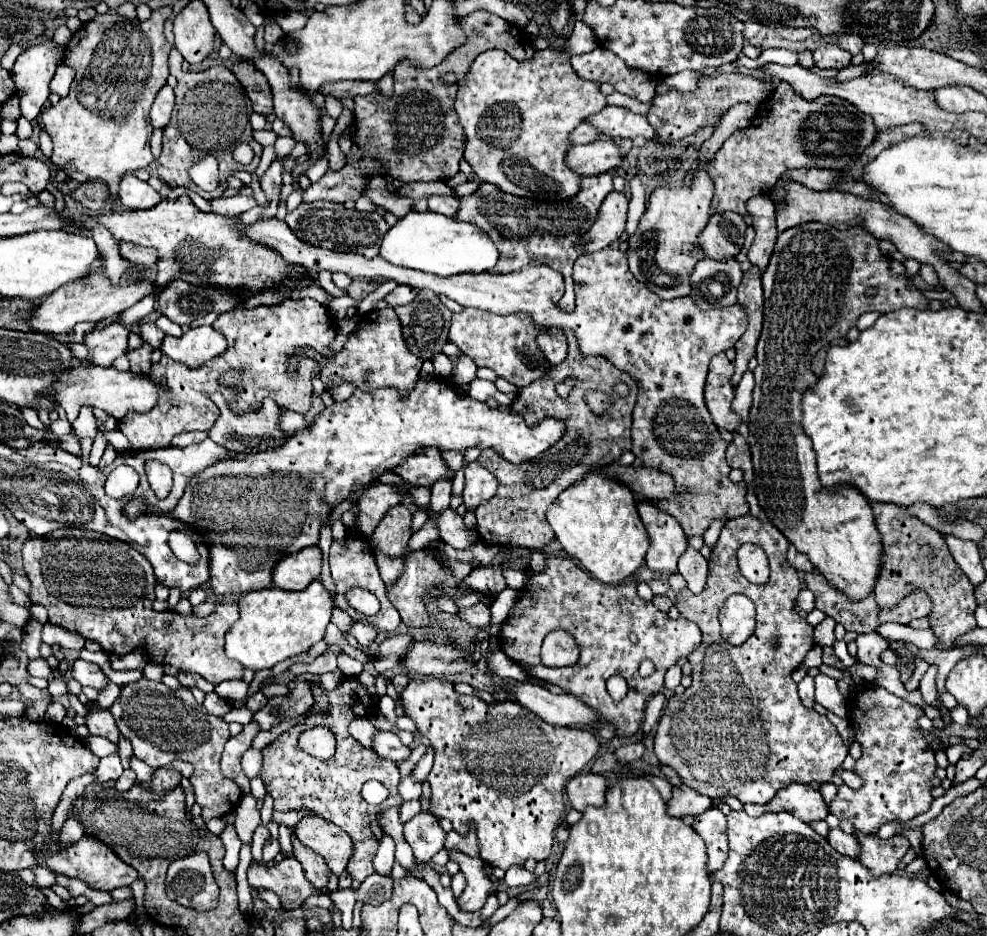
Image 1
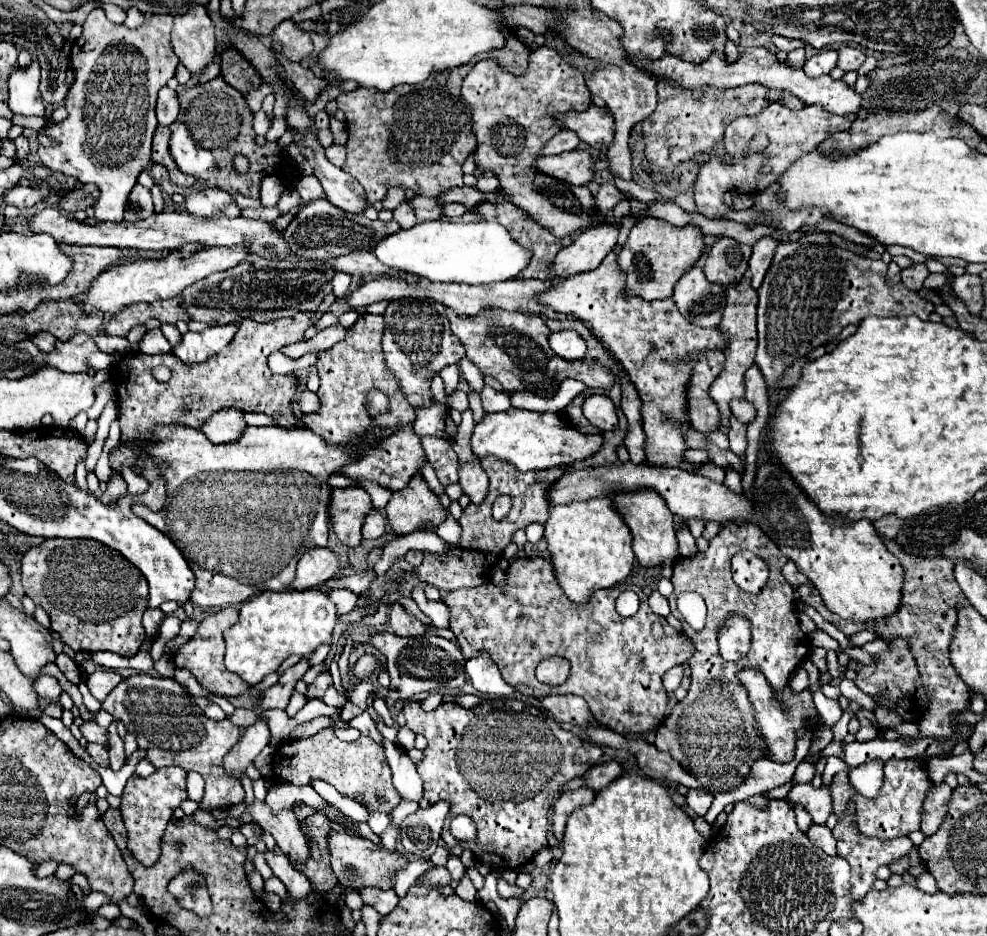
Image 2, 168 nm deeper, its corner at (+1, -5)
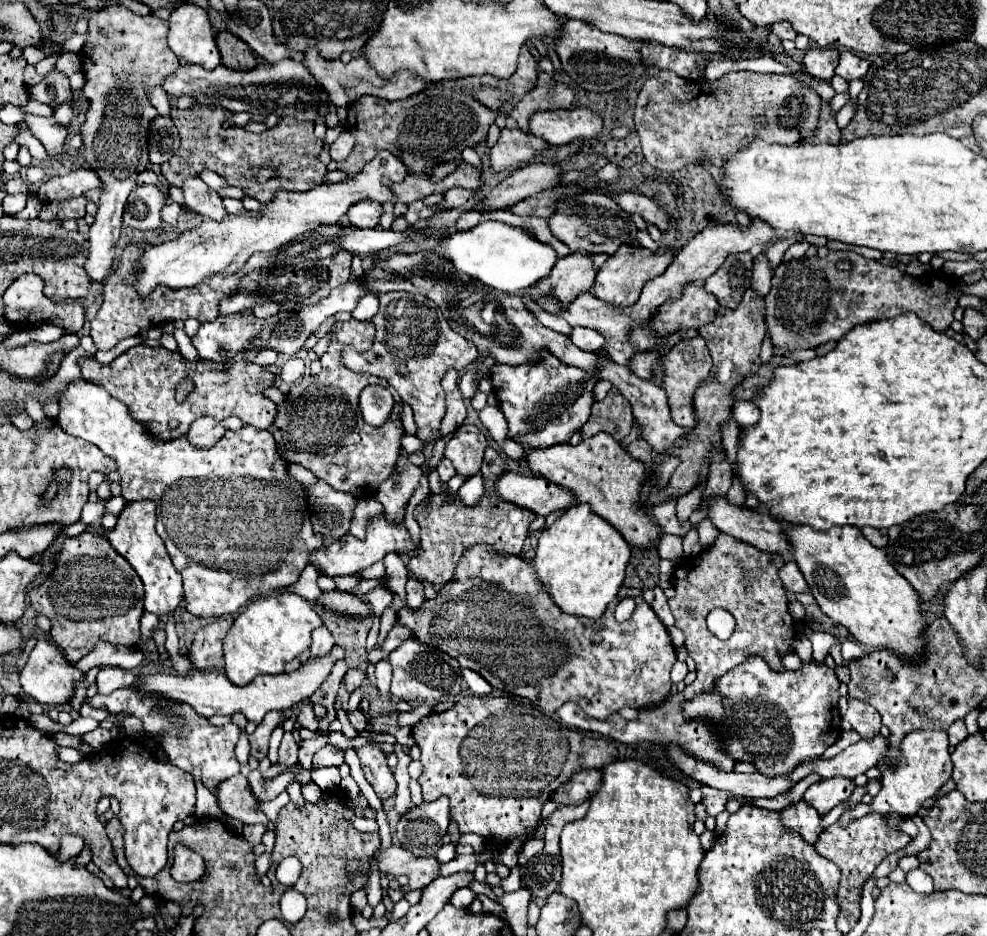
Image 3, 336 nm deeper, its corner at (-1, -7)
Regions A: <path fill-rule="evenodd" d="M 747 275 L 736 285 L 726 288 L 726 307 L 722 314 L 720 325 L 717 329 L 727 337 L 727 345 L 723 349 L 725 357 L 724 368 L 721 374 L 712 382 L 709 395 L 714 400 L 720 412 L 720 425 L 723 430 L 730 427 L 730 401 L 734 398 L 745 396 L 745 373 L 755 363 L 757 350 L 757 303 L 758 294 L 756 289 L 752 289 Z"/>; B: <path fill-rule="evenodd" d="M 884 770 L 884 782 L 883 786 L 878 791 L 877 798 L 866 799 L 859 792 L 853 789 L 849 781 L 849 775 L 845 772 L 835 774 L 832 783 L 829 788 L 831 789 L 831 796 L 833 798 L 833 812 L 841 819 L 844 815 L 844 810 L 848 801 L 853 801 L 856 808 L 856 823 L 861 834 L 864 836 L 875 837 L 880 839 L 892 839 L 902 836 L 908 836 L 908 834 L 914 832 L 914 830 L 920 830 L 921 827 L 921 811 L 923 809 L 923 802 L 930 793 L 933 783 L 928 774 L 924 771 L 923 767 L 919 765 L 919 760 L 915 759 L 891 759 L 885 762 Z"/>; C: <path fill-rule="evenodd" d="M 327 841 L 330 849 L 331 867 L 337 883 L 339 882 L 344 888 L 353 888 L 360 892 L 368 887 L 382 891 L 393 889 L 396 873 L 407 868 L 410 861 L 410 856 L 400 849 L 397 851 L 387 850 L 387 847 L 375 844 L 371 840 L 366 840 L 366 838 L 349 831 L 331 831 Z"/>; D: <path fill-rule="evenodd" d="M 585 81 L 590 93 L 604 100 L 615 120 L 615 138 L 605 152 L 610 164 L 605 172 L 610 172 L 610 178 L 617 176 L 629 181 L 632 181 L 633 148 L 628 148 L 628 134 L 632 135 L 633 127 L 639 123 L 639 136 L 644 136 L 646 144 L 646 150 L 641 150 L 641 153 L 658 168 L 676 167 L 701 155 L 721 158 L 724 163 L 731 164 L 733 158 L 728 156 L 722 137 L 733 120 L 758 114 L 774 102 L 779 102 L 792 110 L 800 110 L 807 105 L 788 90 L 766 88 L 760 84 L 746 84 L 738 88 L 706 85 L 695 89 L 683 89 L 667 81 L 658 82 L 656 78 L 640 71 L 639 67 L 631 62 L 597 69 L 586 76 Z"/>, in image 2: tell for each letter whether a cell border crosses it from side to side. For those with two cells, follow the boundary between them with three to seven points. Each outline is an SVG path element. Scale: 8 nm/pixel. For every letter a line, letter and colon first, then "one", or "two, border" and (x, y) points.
A: one
B: one
C: one
D: two, border (657, 81), (655, 83), (656, 106), (641, 123)

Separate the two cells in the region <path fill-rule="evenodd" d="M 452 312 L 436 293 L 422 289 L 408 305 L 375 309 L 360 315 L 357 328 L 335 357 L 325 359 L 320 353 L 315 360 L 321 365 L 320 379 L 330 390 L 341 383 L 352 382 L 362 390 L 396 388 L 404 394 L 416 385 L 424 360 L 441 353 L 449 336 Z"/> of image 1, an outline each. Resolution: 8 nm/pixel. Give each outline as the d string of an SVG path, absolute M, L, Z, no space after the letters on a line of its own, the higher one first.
M422 289L415 300L408 305L398 306L394 310L401 321L403 336L411 353L421 357L422 360L430 360L431 356L442 352L448 340L452 312L443 305L436 293Z
M390 306L360 315L357 328L350 333L349 340L341 351L330 359L325 359L318 353L315 360L322 367L320 379L327 390L341 383L352 382L362 390L396 388L402 394L416 385L424 362L421 357L411 353L406 345L399 316Z

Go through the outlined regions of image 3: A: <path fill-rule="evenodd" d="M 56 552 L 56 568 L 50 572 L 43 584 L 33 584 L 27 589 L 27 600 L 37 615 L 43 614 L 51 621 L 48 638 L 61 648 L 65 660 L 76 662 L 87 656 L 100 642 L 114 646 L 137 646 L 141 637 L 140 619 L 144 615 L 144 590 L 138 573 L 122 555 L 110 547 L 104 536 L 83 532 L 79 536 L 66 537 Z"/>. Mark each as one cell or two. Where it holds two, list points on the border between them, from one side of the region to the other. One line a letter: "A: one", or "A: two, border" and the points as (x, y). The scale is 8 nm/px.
A: one

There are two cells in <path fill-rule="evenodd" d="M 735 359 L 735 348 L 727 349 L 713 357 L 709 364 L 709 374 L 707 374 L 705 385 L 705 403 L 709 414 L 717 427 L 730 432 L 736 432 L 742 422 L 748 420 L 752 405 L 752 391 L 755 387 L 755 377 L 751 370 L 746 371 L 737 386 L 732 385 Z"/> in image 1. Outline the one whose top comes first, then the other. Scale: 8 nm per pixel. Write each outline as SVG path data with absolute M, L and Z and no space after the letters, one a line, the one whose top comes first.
M735 348L727 349L711 359L705 385L705 403L717 427L736 432L742 424L742 417L732 409L735 398L734 375Z
M751 370L741 378L735 386L735 398L732 401L732 409L742 417L743 421L748 420L749 410L752 405L752 391L755 387L755 377Z

